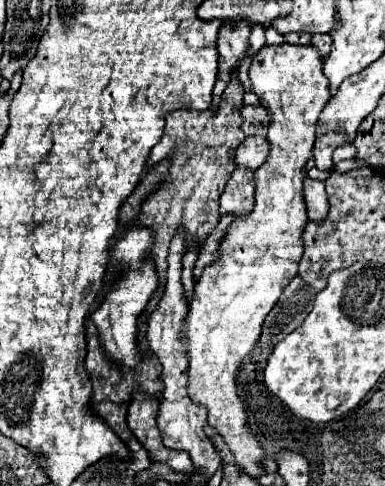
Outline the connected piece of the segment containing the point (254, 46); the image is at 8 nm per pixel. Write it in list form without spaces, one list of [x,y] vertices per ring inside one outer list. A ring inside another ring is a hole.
[[[255,25],[251,29],[251,53],[259,53],[259,49],[265,45],[265,31],[261,25]]]

